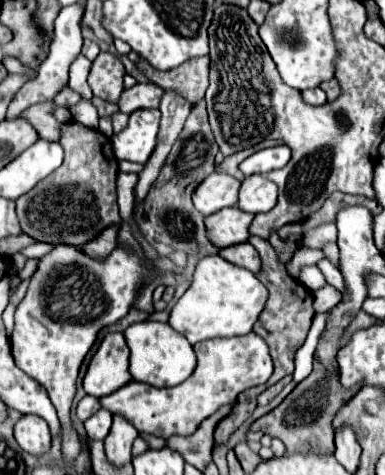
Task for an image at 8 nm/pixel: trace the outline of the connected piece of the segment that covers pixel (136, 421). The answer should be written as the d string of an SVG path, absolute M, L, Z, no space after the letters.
M255 332L239 338L211 338L197 342L193 348L197 354L197 368L183 384L173 388L153 388L143 382L129 382L117 392L99 398L101 408L123 416L129 420L129 424L145 434L161 438L169 438L173 434L191 434L205 418L217 412L217 408L223 404L233 404L245 388L265 384L273 372L269 348Z

